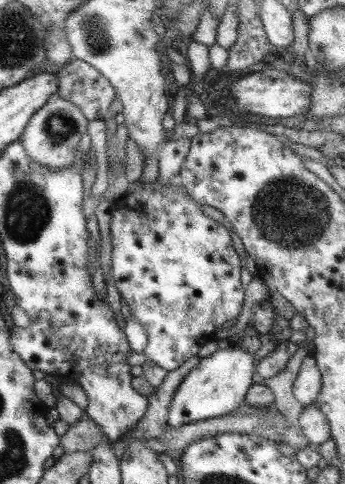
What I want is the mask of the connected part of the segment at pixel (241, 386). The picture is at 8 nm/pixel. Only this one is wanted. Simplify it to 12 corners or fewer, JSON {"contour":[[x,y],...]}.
{"contour":[[230,343],[184,375],[167,427],[244,404],[254,355]]}

